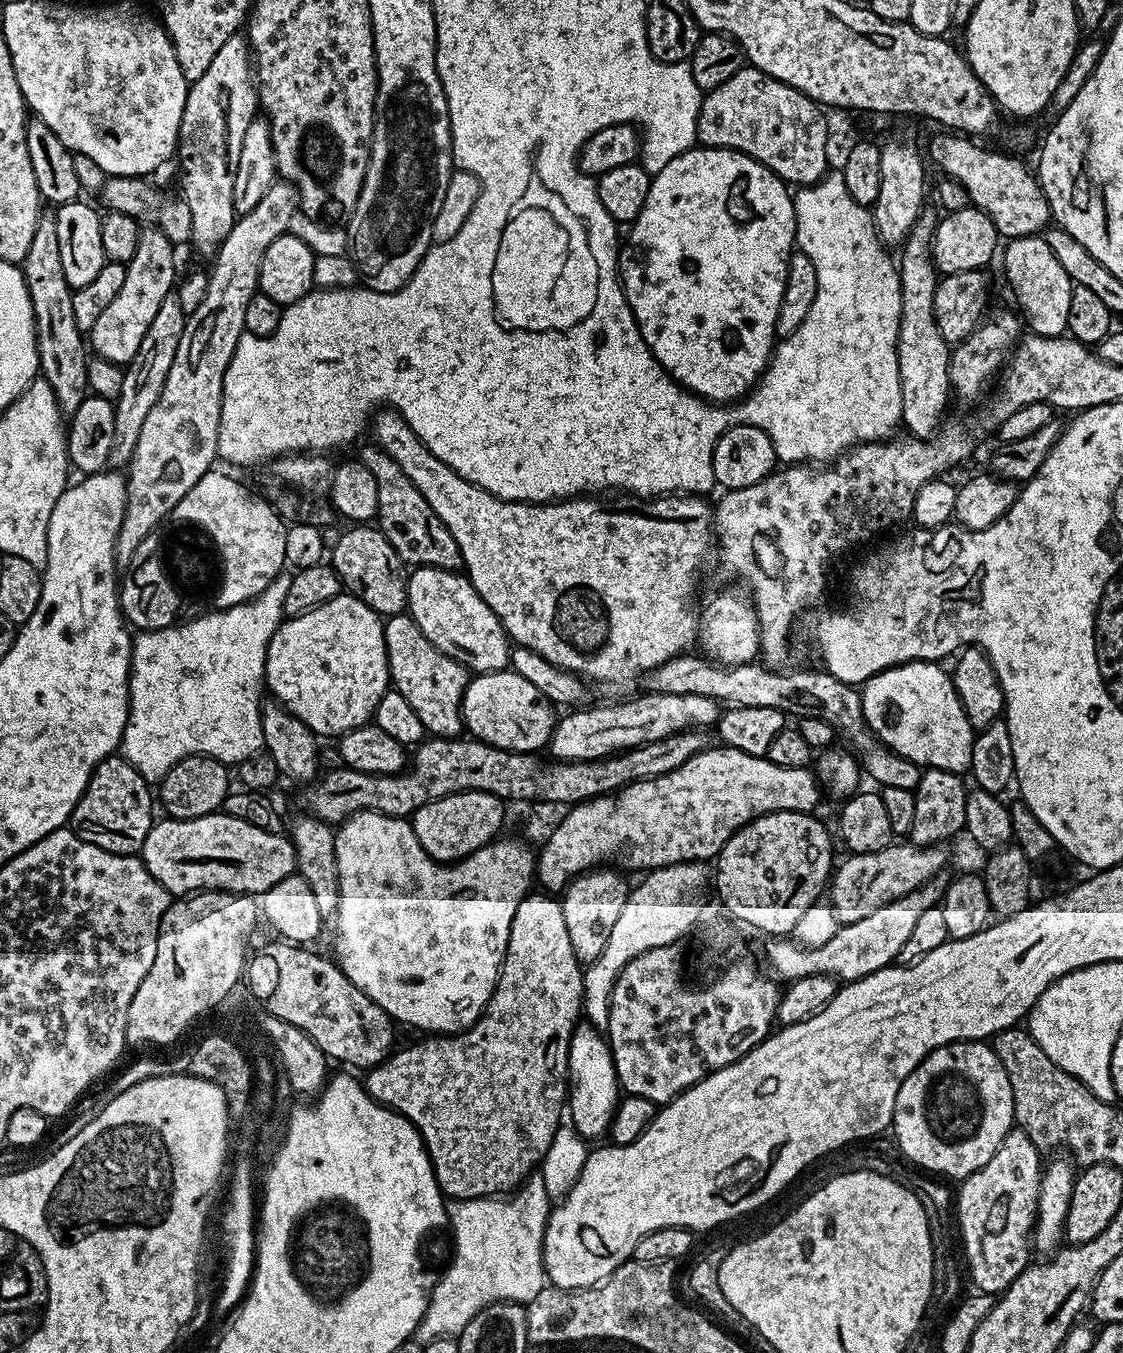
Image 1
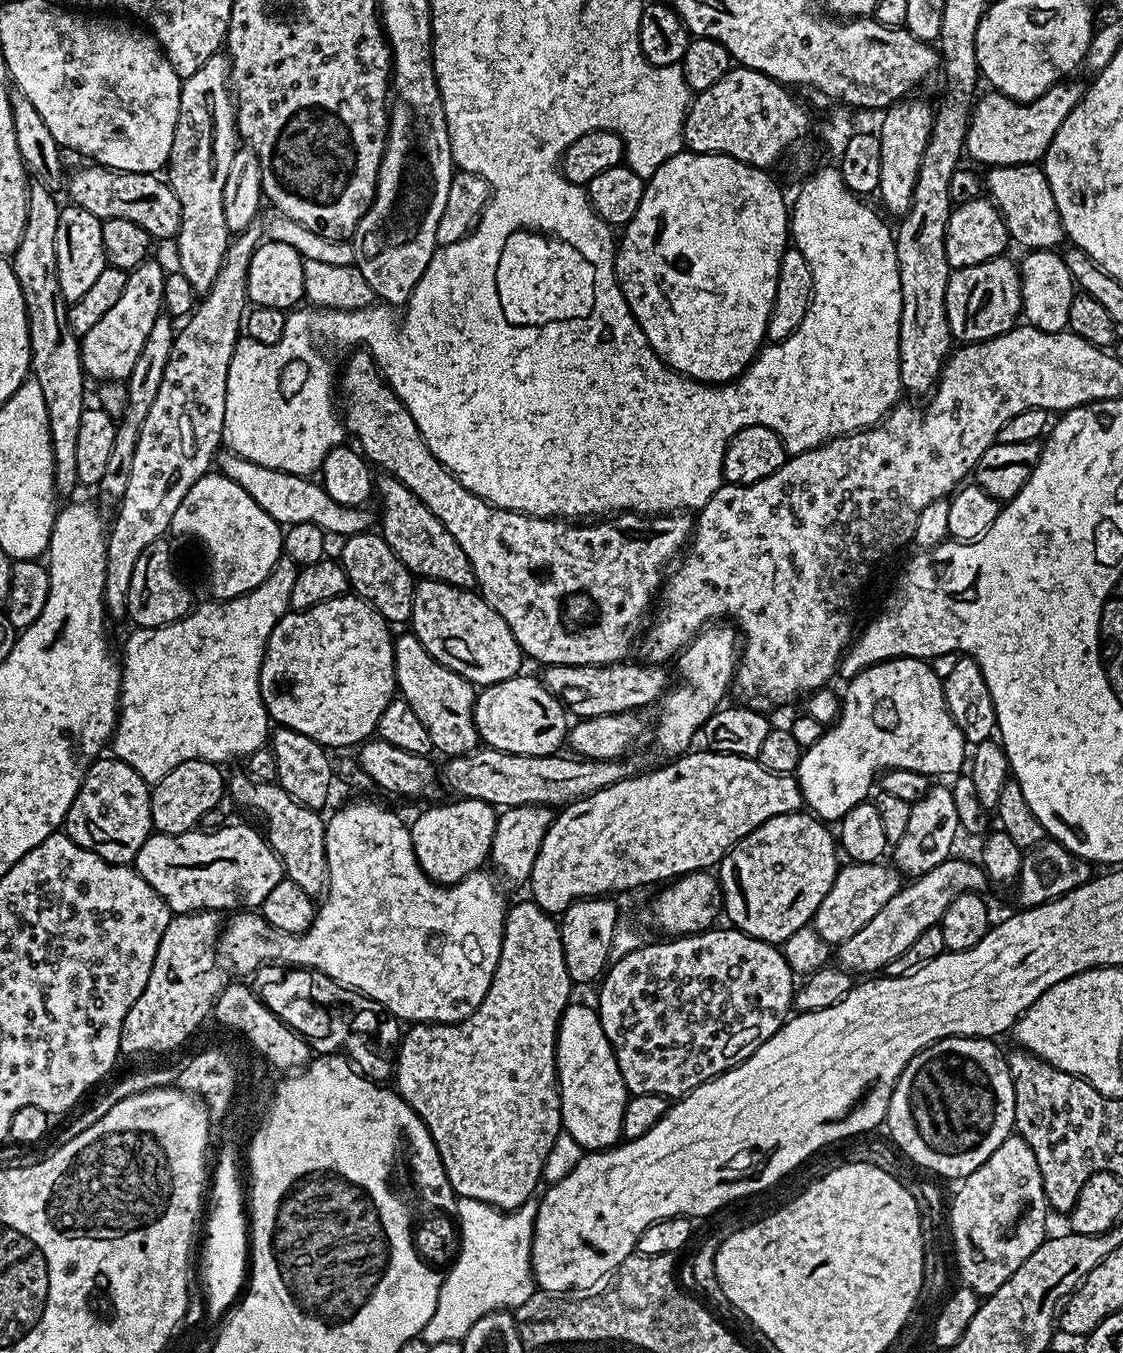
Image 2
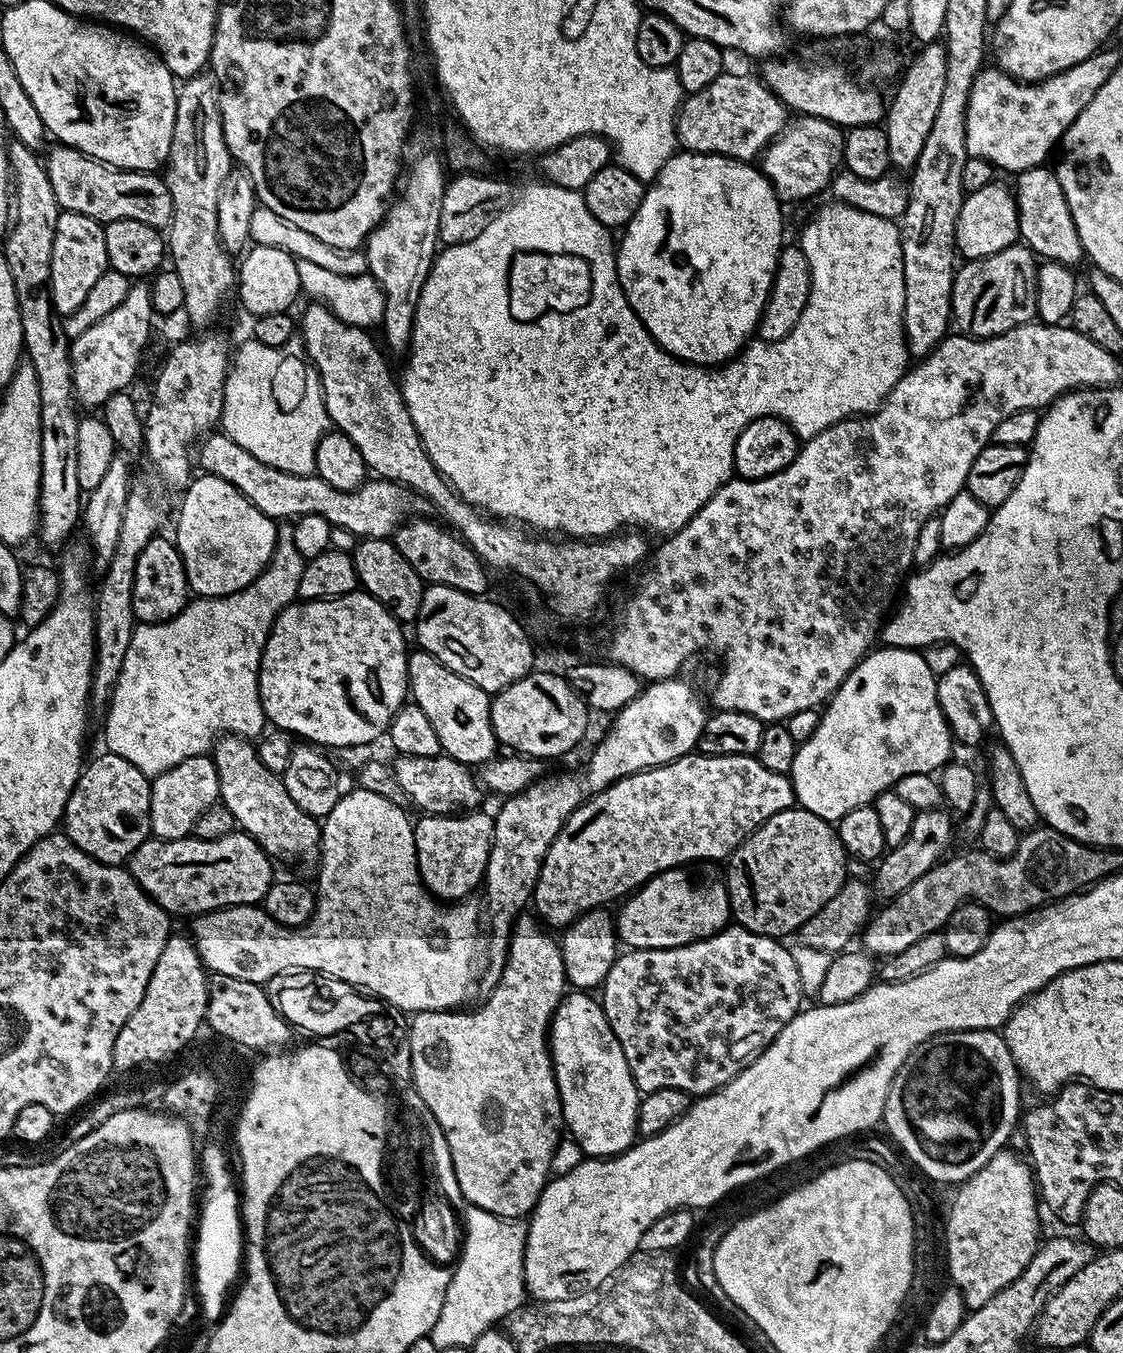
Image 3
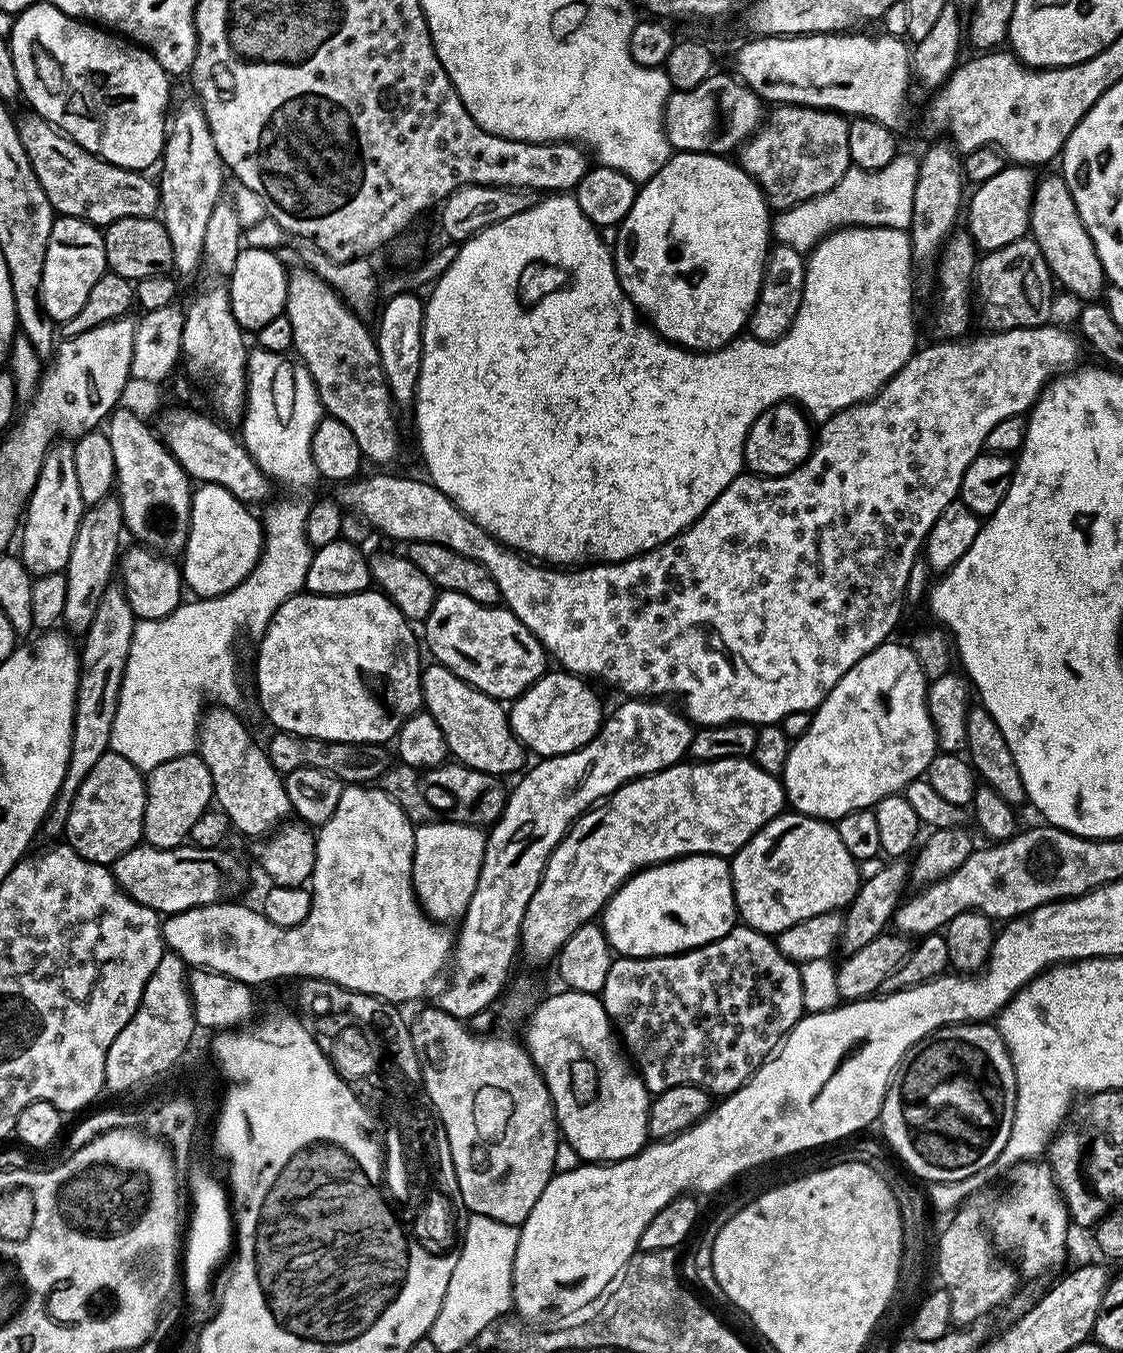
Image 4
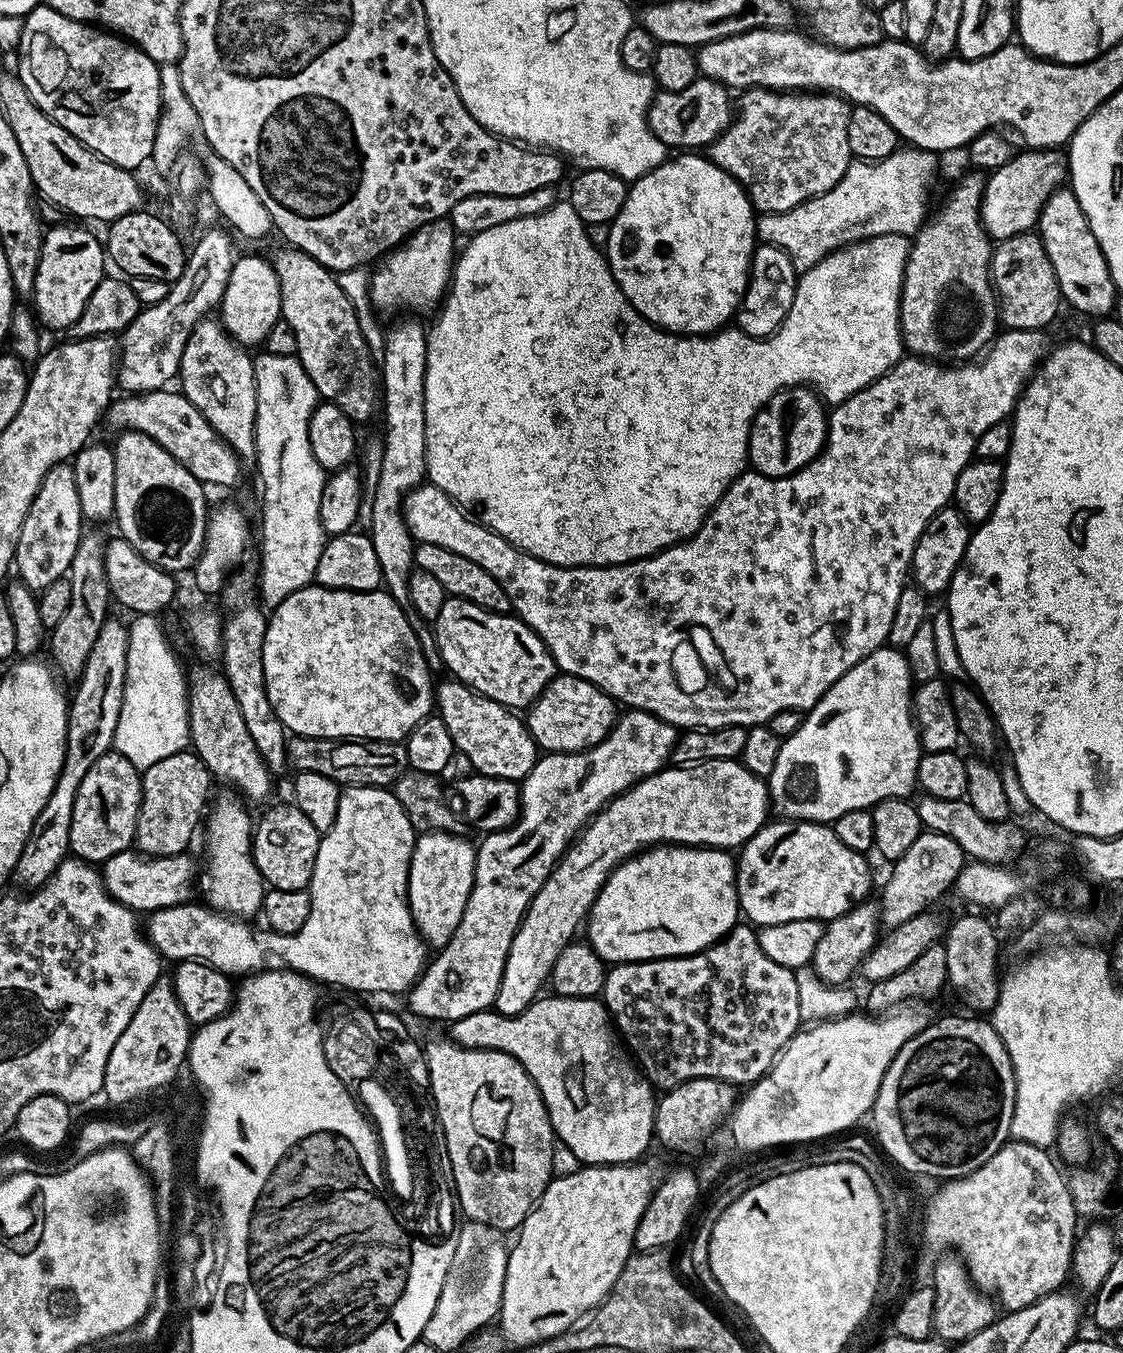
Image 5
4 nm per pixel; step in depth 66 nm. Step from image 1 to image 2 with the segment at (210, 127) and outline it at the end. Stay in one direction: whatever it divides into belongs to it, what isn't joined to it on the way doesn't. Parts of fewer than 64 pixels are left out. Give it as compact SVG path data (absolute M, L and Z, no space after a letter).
M217 54L181 83L178 122L174 126L174 142L170 146L166 165L167 182L174 194L178 194L178 206L182 206L182 222L174 238L176 260L180 263L177 264L178 270L186 274L192 291L197 294L210 290L214 278L218 278L218 270L222 270L222 258L226 258L230 233L226 226L226 213L222 210L222 198L226 174L230 174L230 162L234 162L237 147L236 106L230 91L230 61L227 55Z

